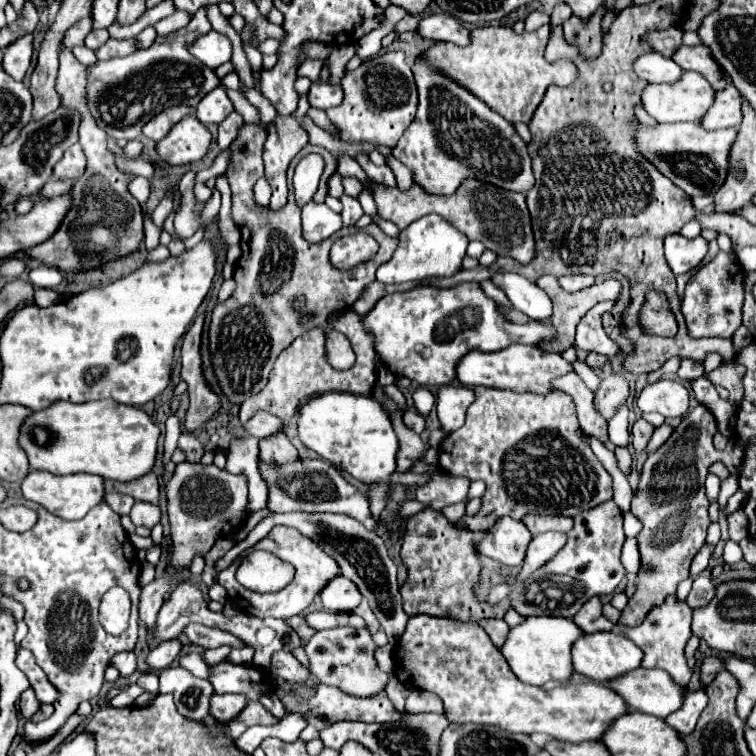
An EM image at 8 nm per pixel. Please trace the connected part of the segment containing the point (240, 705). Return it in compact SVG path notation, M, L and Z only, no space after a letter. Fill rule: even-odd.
M212 695L212 717L228 723L238 717L246 705L248 699L244 695Z

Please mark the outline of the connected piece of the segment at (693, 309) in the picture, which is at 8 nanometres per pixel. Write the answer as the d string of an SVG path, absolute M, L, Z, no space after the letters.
M720 251L710 259L698 273L688 281L681 311L684 313L690 336L724 337L730 339L734 331L742 325L742 303L744 303L744 273L736 257Z

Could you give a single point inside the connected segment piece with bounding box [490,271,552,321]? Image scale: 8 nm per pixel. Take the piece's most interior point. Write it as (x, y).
(524, 295)

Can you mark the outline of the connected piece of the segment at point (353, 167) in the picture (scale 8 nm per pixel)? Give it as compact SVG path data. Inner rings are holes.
M344 153L338 155L338 169L340 169L340 175L355 177L360 183L364 183L364 179L366 179L366 173L362 171L362 167L352 157L348 157Z

